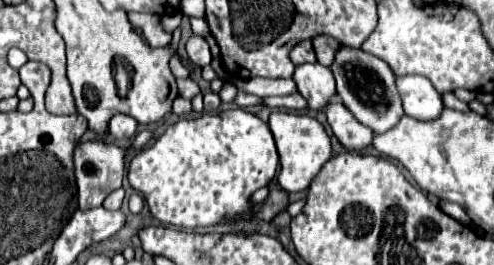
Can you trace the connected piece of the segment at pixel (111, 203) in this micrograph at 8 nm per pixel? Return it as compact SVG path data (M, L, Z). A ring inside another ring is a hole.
M117 189L117 191L113 191L113 193L111 193L111 195L107 195L107 199L103 201L103 207L105 207L105 209L111 209L111 211L117 211L117 209L121 209L123 195L125 195L125 191L123 191L123 189Z

